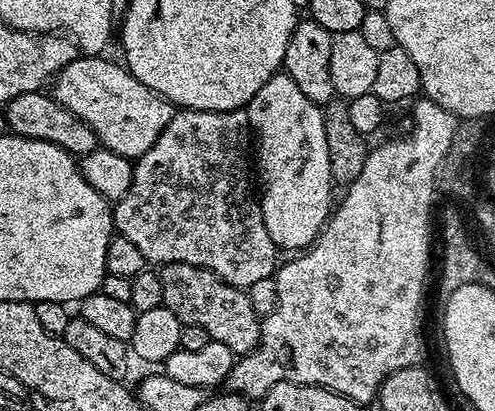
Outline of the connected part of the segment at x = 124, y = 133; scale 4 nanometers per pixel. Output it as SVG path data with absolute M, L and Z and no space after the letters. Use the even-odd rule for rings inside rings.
M105 57L73 59L53 80L51 94L63 109L71 109L75 117L91 125L100 146L136 161L159 141L159 133L167 129L167 121L175 114L175 107L169 100L147 89L128 67L117 63L108 63Z

